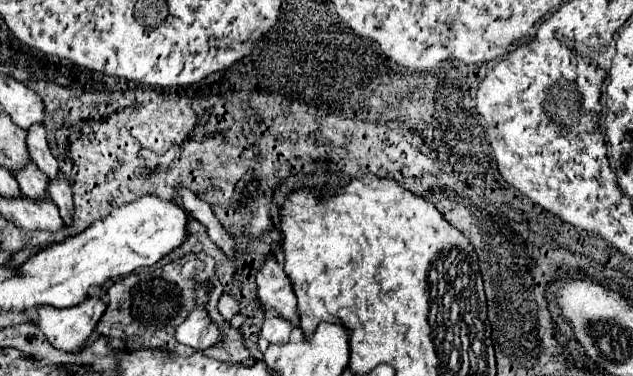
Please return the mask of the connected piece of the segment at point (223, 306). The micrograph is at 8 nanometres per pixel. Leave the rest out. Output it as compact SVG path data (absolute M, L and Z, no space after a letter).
M222 295L220 297L220 303L218 303L218 311L222 313L222 317L226 321L230 321L238 313L238 303L230 295Z

